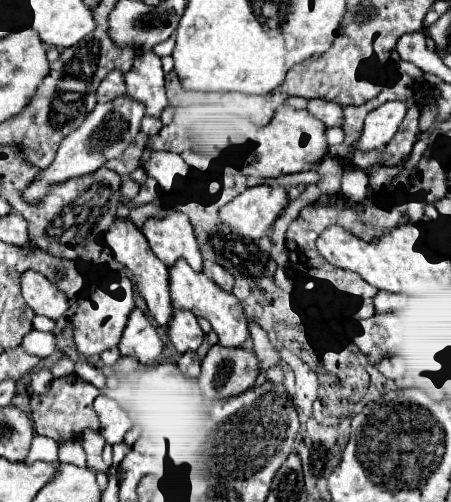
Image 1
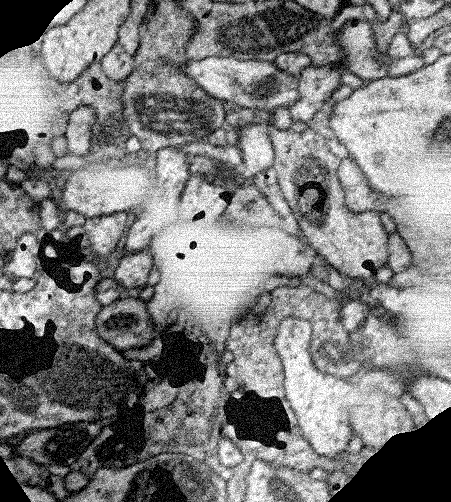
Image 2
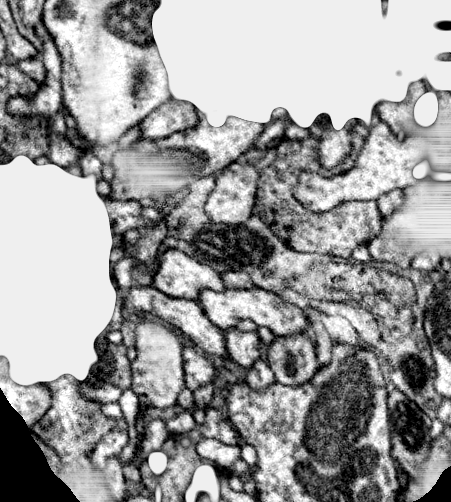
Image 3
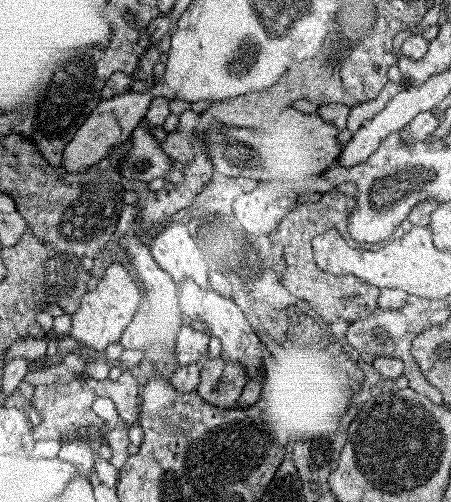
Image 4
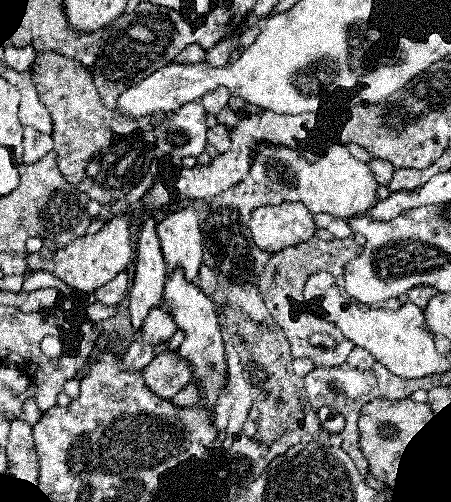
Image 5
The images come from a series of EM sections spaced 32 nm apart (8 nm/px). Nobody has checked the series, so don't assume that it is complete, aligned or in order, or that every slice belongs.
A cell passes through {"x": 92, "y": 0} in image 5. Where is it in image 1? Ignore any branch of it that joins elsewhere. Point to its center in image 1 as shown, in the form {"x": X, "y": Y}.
{"x": 9, "y": 73}

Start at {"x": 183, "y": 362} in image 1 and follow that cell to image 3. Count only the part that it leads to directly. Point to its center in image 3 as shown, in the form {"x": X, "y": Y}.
{"x": 261, "y": 376}

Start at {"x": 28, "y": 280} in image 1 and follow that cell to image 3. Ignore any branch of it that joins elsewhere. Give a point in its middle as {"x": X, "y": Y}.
{"x": 104, "y": 394}

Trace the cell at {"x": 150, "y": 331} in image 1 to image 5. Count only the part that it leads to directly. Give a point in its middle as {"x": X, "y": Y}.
{"x": 111, "y": 295}

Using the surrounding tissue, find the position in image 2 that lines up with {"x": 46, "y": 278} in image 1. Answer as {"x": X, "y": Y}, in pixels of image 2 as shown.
{"x": 98, "y": 122}

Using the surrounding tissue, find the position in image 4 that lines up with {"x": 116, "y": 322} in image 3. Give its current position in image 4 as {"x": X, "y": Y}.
{"x": 95, "y": 251}

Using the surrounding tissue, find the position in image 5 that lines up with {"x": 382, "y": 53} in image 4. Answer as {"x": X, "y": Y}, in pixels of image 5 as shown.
{"x": 446, "y": 129}

